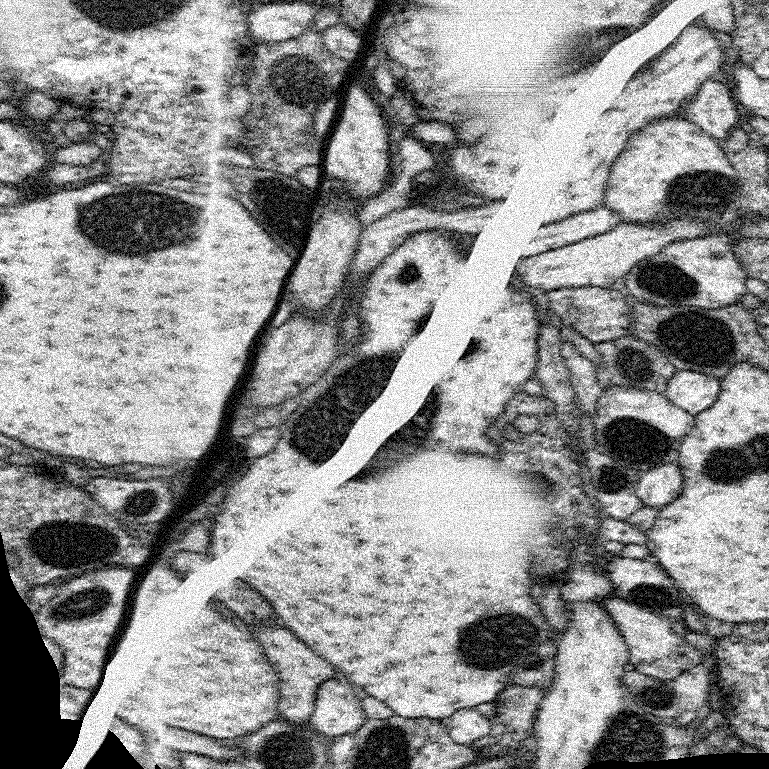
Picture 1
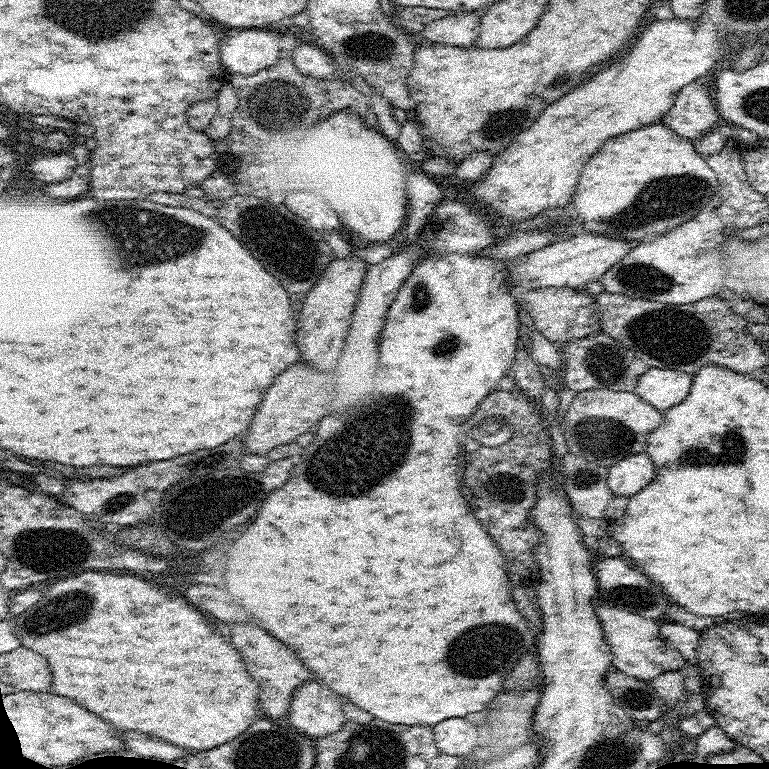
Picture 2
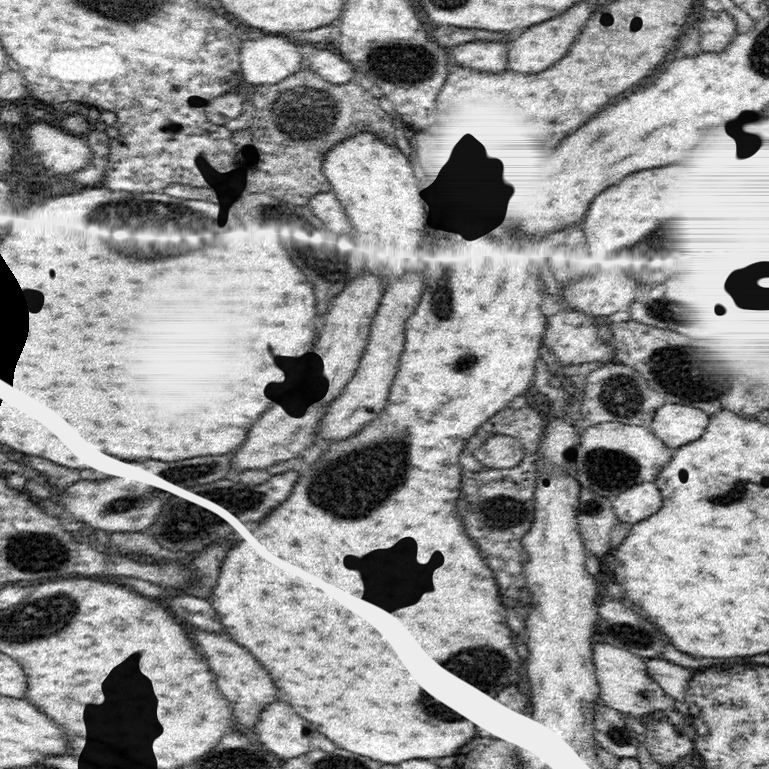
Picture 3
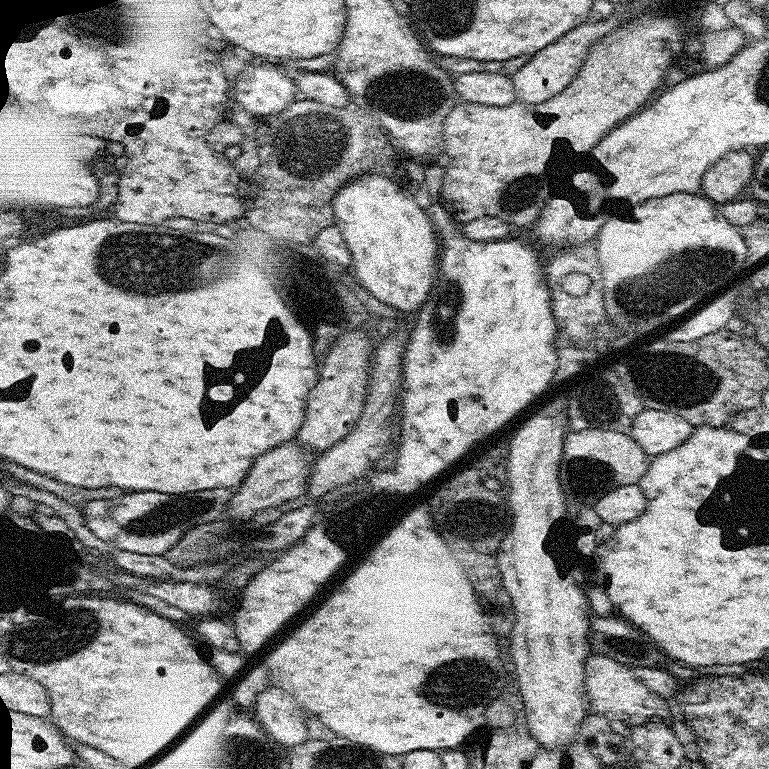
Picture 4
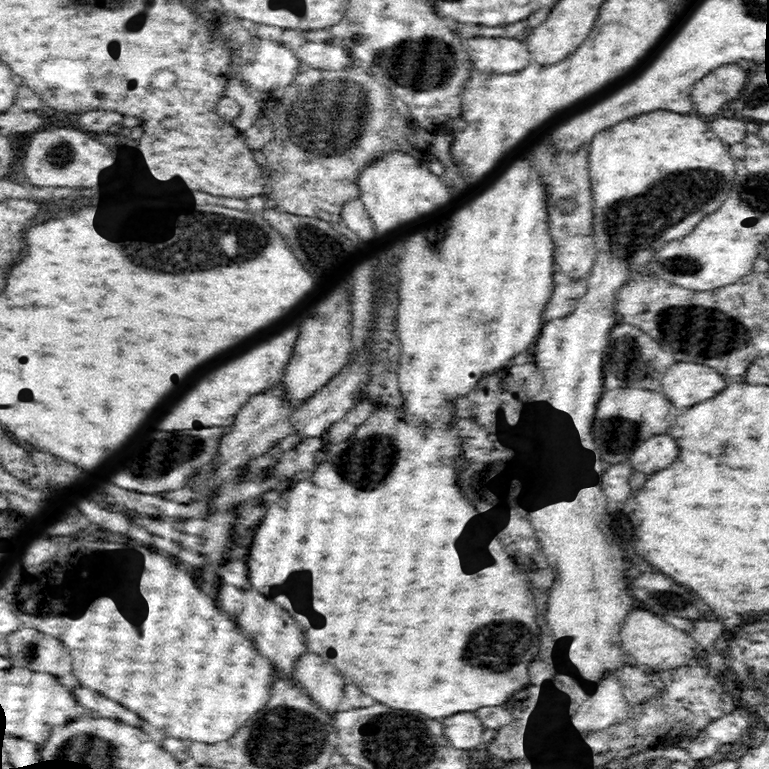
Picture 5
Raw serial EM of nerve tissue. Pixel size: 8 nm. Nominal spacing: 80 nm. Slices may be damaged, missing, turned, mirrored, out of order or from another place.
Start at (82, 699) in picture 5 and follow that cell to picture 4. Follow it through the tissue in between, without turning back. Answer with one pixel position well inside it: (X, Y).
(98, 760)

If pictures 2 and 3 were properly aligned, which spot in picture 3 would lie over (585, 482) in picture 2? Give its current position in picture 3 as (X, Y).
(589, 510)

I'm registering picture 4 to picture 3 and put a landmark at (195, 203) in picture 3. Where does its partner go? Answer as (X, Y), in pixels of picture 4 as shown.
(200, 237)

